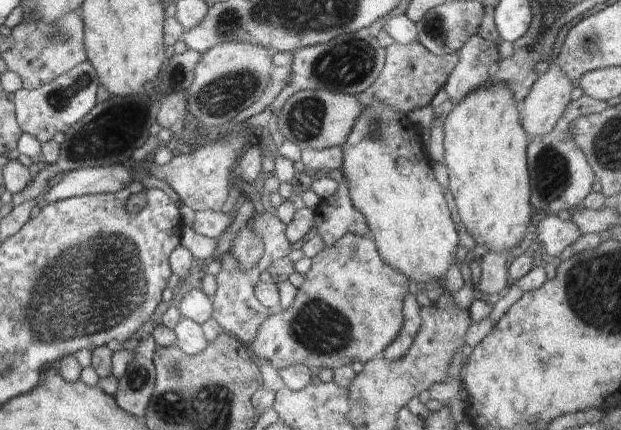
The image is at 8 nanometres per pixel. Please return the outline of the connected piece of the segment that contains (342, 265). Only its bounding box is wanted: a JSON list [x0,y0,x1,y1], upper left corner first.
[248,233,409,372]

